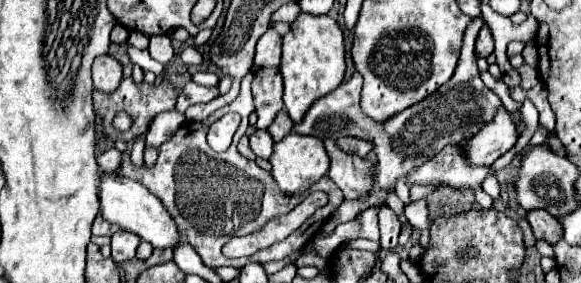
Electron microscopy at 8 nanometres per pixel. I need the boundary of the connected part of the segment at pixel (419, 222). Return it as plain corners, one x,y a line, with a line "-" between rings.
426,199
410,203
404,207
404,217
408,219
408,223
412,227
422,229
422,237
420,243
424,249
430,247
430,237
428,237
428,229
430,229
430,221
428,221
428,207
426,207

